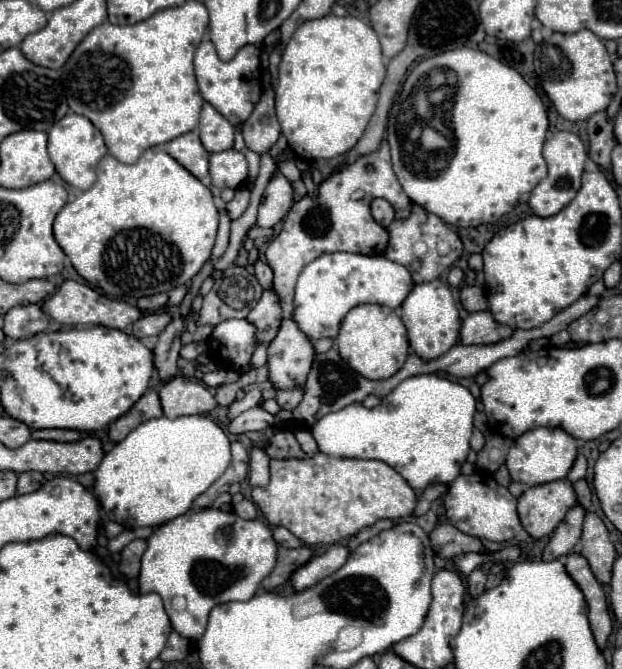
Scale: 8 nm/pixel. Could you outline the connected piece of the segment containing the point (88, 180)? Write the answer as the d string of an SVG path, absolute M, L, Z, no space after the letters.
M68 113L66 117L62 117L62 121L56 121L52 125L52 129L48 131L48 155L58 171L58 175L72 187L76 189L90 189L90 185L96 181L96 167L98 161L108 153L102 135L98 133L98 129L92 125L90 119L76 115L76 113Z

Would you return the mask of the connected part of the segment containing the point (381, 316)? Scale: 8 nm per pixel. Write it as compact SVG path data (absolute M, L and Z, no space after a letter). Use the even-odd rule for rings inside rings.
M358 305L350 309L350 313L342 321L336 343L340 349L340 357L362 377L372 381L392 377L404 365L410 353L402 319L390 307L382 305Z

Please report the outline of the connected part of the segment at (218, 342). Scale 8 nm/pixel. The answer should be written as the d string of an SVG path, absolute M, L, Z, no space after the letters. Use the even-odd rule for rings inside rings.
M228 319L214 327L210 335L212 351L230 363L236 371L246 373L250 371L248 361L256 349L254 339L254 325L246 319Z

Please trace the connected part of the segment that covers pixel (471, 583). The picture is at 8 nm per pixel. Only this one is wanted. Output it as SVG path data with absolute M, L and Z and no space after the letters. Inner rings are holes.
M476 569L468 575L468 591L470 591L470 597L480 597L480 593L484 591L484 583L486 583L486 575L482 569Z

